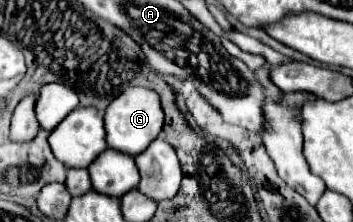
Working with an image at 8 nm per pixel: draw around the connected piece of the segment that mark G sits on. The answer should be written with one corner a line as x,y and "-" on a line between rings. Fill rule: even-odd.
130,87
122,95
118,95
108,107
104,115
106,125
106,143
110,149
116,149
124,155
136,157
146,149
160,133
164,125
164,113
158,101
158,95
144,87

